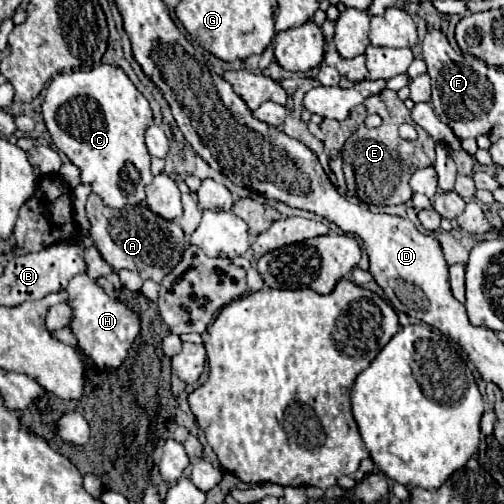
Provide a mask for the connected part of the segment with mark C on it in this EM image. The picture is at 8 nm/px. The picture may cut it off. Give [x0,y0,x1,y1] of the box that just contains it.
[41,64,153,208]

